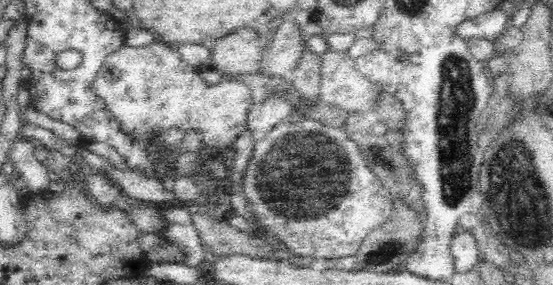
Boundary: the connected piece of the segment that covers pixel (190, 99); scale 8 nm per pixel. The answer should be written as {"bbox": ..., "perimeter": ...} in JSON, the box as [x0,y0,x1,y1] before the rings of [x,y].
{"bbox":[93,42,254,151],"perimeter":[[[154,42],[144,47],[125,45],[107,57],[107,61],[97,73],[93,86],[128,134],[141,137],[151,132],[162,133],[170,128],[181,129],[185,132],[192,130],[200,132],[205,147],[215,149],[215,151],[227,149],[246,128],[248,116],[254,104],[251,91],[241,83],[238,74],[235,74],[235,77],[227,77],[226,73],[221,77],[221,81],[208,85],[199,76],[199,70],[193,64],[183,61],[181,54],[171,44]]]}

